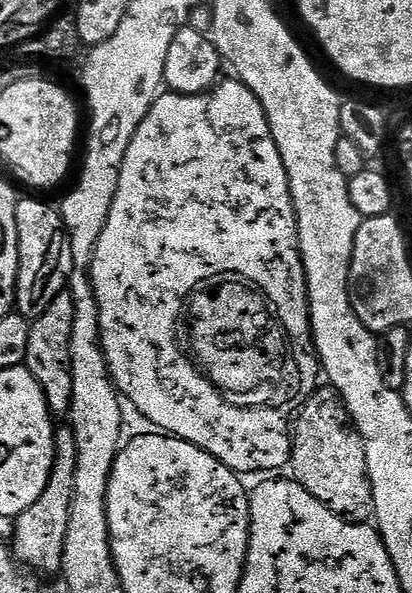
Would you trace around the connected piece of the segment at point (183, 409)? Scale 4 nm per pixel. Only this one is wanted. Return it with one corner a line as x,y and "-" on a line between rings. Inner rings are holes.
222,80
202,94
159,93
140,128
136,128
128,152
124,152
122,167
118,170
116,196
104,232
100,232
88,273
98,305
98,332
102,351
106,354
106,366
118,392
128,402
136,401
155,422
201,443
219,458
272,458
272,466
286,462
286,415
314,383
318,349
314,346
314,333
310,331
310,301
302,253
298,247
298,221
290,195
288,172
280,148
276,148
268,116
260,100
256,100
245,84

